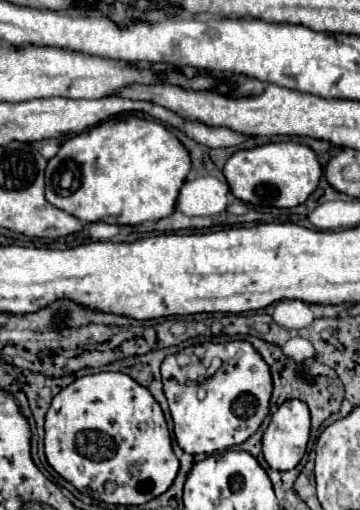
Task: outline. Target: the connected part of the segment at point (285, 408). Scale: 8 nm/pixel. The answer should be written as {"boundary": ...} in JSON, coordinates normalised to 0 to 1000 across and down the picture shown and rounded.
{"boundary":[[[833,782],[789,786],[756,814],[728,857],[728,888],[739,908],[767,924],[817,920],[850,888],[861,861],[856,798]]]}

